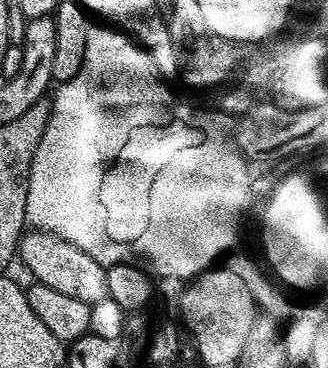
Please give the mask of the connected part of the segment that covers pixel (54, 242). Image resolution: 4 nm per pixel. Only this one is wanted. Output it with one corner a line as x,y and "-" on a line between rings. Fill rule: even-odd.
35,230
25,231
18,245
18,260
28,267
31,279
35,283
51,286
53,290
59,290
69,298
78,298
79,301
91,305
108,299
106,286
108,268
94,262
94,258
90,258
88,254
82,254
78,246
56,239
54,234

